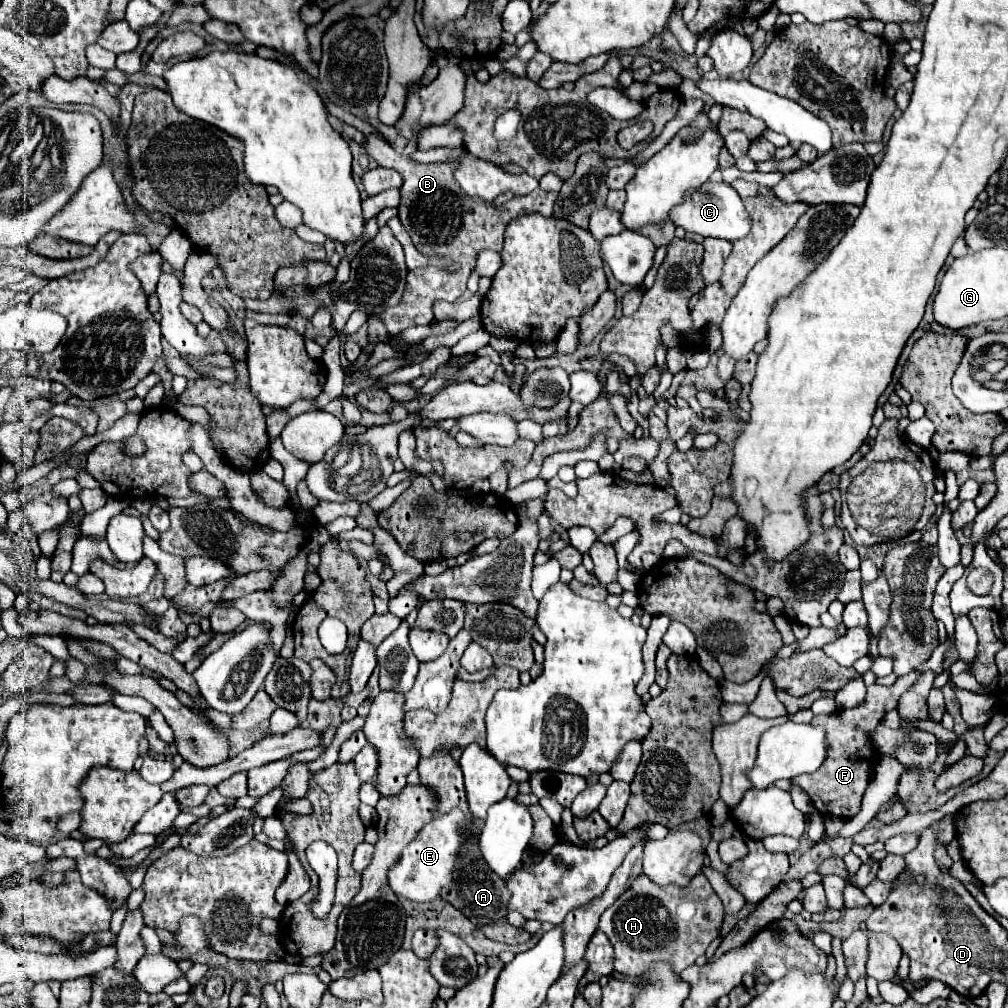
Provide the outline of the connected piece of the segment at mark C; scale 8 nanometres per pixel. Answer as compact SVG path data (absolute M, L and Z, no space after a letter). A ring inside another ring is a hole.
M708 180L700 190L690 194L684 202L670 210L670 220L676 226L682 226L686 232L694 232L702 238L722 238L722 240L738 240L738 236L746 236L750 232L750 218L744 214L744 204L738 192L726 182Z

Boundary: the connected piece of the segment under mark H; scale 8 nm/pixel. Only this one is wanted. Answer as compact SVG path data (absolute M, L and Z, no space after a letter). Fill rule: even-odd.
M640 874L628 892L624 892L604 914L600 920L600 930L608 936L608 940L614 946L614 970L624 976L640 976L648 970L654 962L668 962L672 964L674 972L682 972L684 968L692 966L698 956L704 956L708 944L720 936L724 922L724 906L718 900L716 892L710 888L710 882L704 874L696 874L692 882L684 888L664 888L658 884L652 884L650 878Z

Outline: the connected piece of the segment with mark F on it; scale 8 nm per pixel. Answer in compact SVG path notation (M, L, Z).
M910 672L900 676L894 686L870 686L866 700L860 706L812 718L812 724L820 724L826 728L826 736L830 740L830 756L826 756L826 762L822 764L822 768L818 768L818 772L808 776L796 776L792 784L798 784L806 790L820 814L832 814L838 818L844 816L844 820L850 820L860 812L866 784L876 768L876 748L872 746L870 734L882 722L884 714L898 706L898 698L902 696L902 692L906 692L906 688L910 688L916 678L918 672Z

